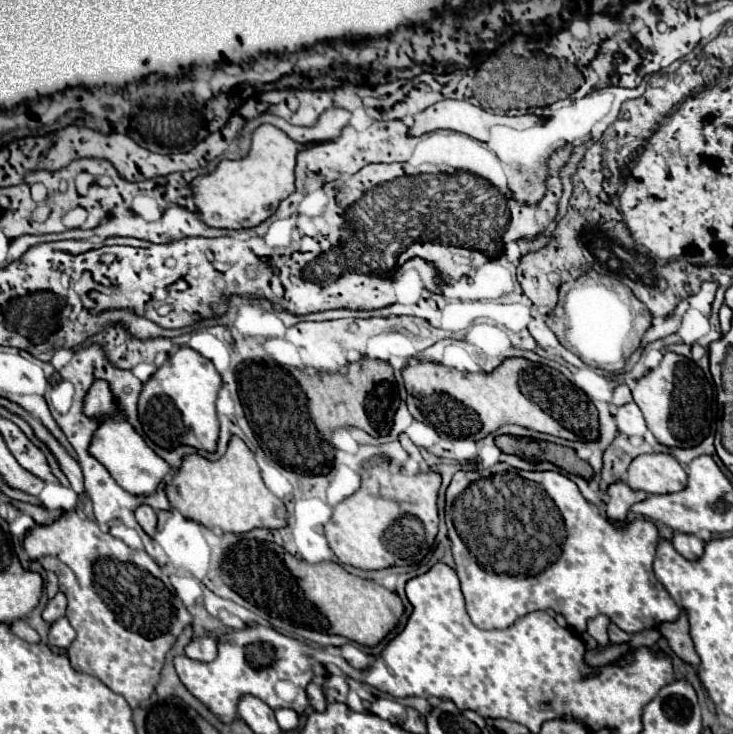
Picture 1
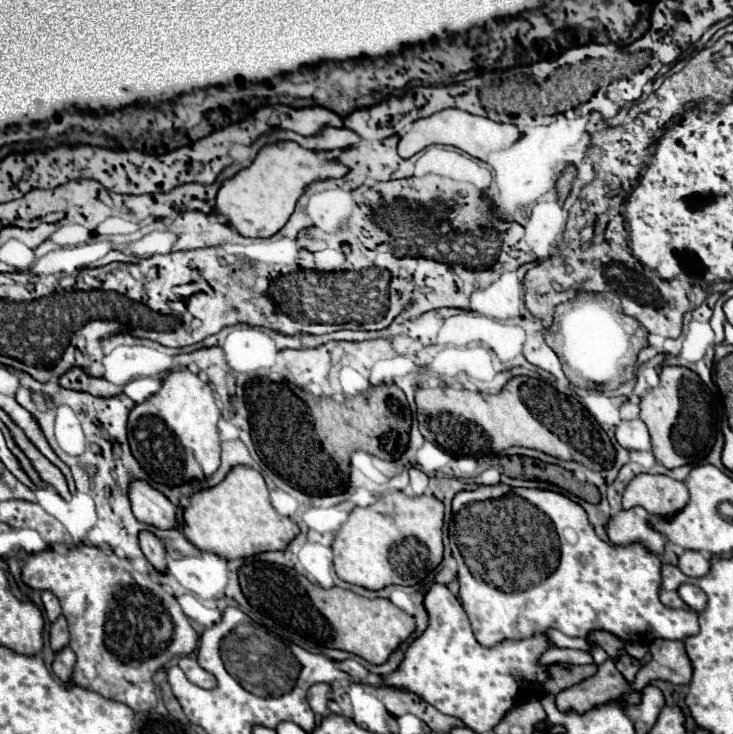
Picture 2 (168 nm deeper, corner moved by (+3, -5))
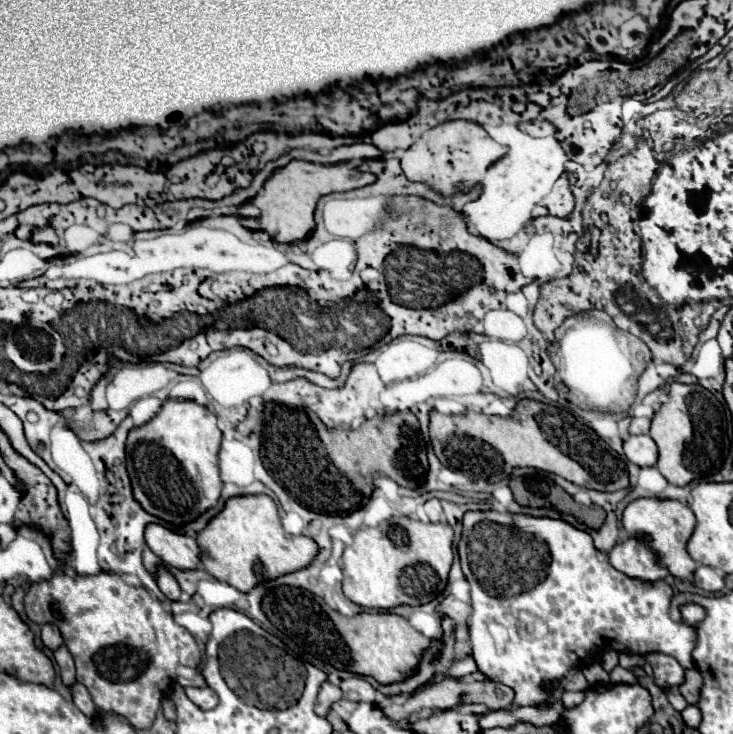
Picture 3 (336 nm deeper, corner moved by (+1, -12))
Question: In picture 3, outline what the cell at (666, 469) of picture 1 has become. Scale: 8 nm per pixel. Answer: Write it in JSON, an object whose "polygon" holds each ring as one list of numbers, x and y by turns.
{"polygon":[[637,498,627,504,621,518,629,536,651,536,651,548,659,554,661,564,675,578,691,578,697,568,697,562,687,554,685,544,695,530,695,514,691,512,687,502,671,500,671,498]]}

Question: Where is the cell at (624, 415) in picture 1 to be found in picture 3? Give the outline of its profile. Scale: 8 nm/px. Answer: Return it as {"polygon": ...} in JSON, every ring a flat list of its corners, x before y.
{"polygon":[[639,434,639,436,629,436,623,442,625,456,637,464,637,466,655,466,657,462,657,446,651,436]]}

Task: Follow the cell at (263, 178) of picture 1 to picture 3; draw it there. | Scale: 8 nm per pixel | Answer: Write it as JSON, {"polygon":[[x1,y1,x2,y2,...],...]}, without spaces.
{"polygon":[[291,160,287,166,277,168,271,172,271,176,265,180,263,190,249,200,253,206,261,210,259,224,265,226,265,232,277,240,277,242,295,242,307,238,307,234,313,228,313,210,323,194,331,192,345,192,353,188,361,188,375,182,375,176,369,172,359,172,355,168,339,166,339,164,315,164,305,160]]}

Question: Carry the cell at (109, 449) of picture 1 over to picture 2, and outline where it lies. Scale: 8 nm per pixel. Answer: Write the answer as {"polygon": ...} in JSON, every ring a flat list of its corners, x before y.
{"polygon":[[133,481,129,499,131,499,137,521,153,525,157,529,165,529,165,531,181,527,177,519,177,509,167,501,165,495,161,495,149,483]]}

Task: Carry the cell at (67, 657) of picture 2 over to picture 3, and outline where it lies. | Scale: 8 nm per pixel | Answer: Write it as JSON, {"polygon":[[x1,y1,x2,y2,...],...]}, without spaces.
{"polygon":[[75,682,75,684,71,686,71,696,73,696,75,706,77,706,83,714,87,714,87,716,95,716,95,714,97,714,97,708,95,708,95,704,93,704,93,700,91,700,91,696,89,696,89,692,87,692,87,688,85,688,83,684]]}

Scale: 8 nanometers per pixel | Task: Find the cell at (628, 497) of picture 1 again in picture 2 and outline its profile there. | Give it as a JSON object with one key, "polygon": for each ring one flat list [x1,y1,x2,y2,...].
{"polygon":[[641,507,621,511,617,517,613,517,607,525,607,535,613,545,639,543,655,555,661,555,665,547,665,537,651,527,651,515]]}

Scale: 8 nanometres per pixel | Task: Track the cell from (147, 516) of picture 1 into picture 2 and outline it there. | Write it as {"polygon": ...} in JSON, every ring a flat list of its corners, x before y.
{"polygon":[[149,531,141,533,139,541,141,541,141,549,143,549,143,553,145,553,147,561,149,561,149,563,159,571,159,573,167,573,167,565,165,565,165,551,163,551,161,541,159,541,153,533,149,533]]}

